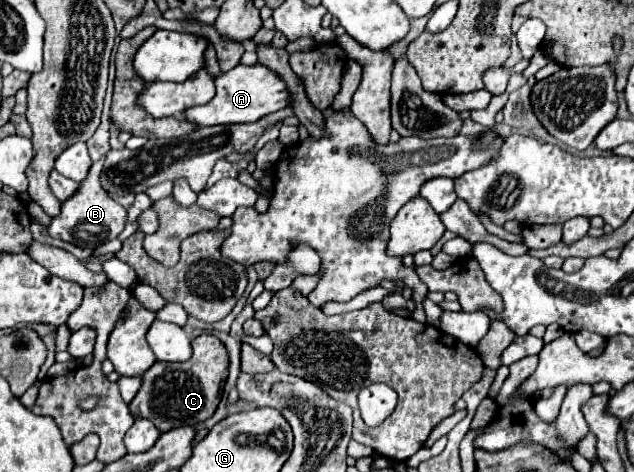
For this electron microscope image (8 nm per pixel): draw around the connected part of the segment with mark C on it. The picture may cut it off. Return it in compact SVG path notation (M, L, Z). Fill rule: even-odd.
M201 334L193 340L193 356L185 362L155 362L145 374L137 396L131 400L129 410L135 418L147 418L159 432L169 432L179 426L199 426L213 416L221 388L227 380L227 350L211 334Z

